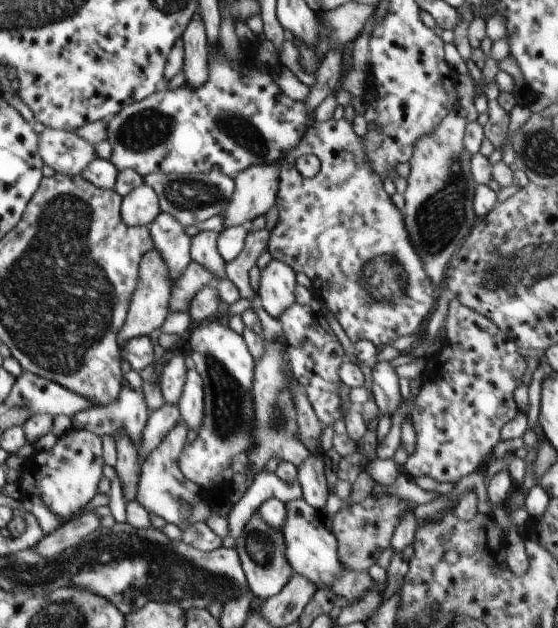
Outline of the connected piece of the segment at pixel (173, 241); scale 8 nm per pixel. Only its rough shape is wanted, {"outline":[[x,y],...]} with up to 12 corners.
{"outline":[[160,211],[148,228],[174,283],[192,260],[184,225]]}

